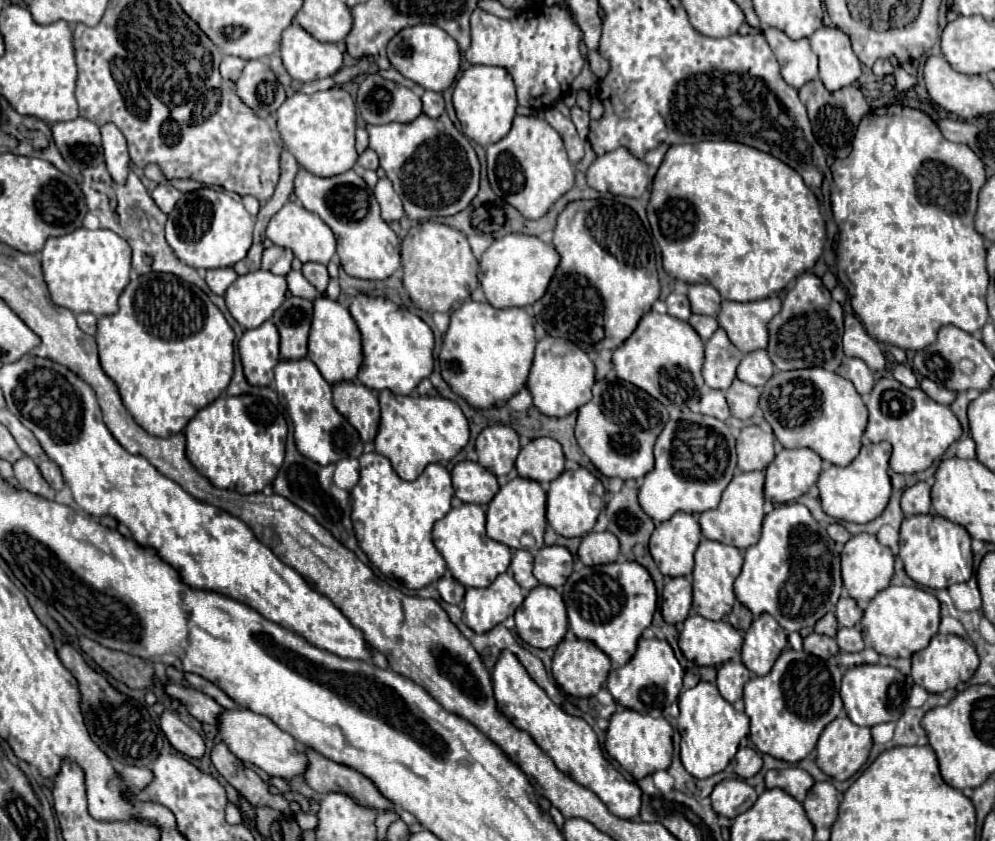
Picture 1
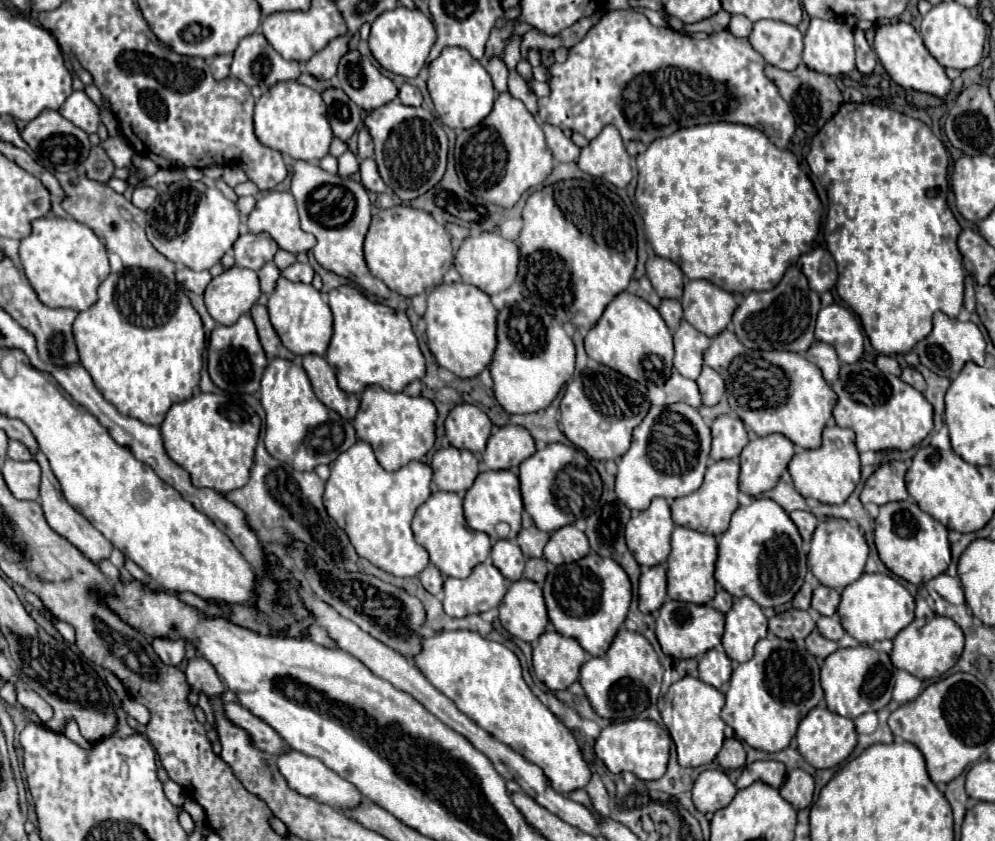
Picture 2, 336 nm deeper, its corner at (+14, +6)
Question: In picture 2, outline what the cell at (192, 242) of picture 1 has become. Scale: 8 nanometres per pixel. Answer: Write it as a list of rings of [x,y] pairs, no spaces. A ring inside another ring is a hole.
[[[184,177],[172,183],[164,193],[158,195],[154,205],[150,207],[150,221],[148,221],[146,233],[150,243],[166,259],[174,263],[182,263],[192,271],[204,271],[204,269],[210,269],[214,263],[218,263],[220,257],[234,245],[234,241],[240,235],[238,229],[240,229],[240,211],[232,201],[228,201],[216,187],[206,187],[202,181],[190,181]]]

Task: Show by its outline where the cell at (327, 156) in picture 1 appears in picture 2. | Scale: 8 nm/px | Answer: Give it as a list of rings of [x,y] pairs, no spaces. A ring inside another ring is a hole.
[[[280,81],[256,101],[254,129],[262,145],[290,155],[292,159],[310,163],[326,157],[334,139],[330,123],[326,119],[326,105],[322,101],[322,95],[306,85],[300,85],[298,81]]]

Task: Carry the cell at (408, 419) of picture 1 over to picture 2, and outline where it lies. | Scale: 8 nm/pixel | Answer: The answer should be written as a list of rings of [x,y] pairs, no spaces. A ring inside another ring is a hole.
[[[378,385],[368,387],[360,397],[360,409],[354,417],[358,439],[372,445],[378,463],[386,471],[398,471],[410,461],[420,461],[436,439],[436,407],[426,397],[410,397],[404,393],[388,393]]]

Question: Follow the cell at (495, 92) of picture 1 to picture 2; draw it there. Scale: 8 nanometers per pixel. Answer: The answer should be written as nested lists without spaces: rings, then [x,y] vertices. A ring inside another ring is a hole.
[[[446,47],[440,57],[430,63],[428,75],[428,91],[434,101],[434,109],[444,125],[452,129],[472,129],[492,111],[492,103],[496,97],[492,77],[486,67],[480,61],[472,59],[466,49]]]

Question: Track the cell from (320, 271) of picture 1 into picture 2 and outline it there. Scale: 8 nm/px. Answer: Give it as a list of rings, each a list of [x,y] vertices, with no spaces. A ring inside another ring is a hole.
[[[294,263],[282,271],[282,277],[294,283],[310,283],[312,275],[314,275],[314,269],[308,263]]]

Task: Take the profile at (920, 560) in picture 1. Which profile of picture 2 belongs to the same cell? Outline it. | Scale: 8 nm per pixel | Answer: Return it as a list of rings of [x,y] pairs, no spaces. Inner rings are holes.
[[[914,499],[886,503],[880,507],[880,515],[876,517],[874,543],[880,553],[880,561],[898,577],[924,585],[936,575],[944,573],[950,565],[950,541],[948,529],[932,519],[932,515],[920,511]]]

